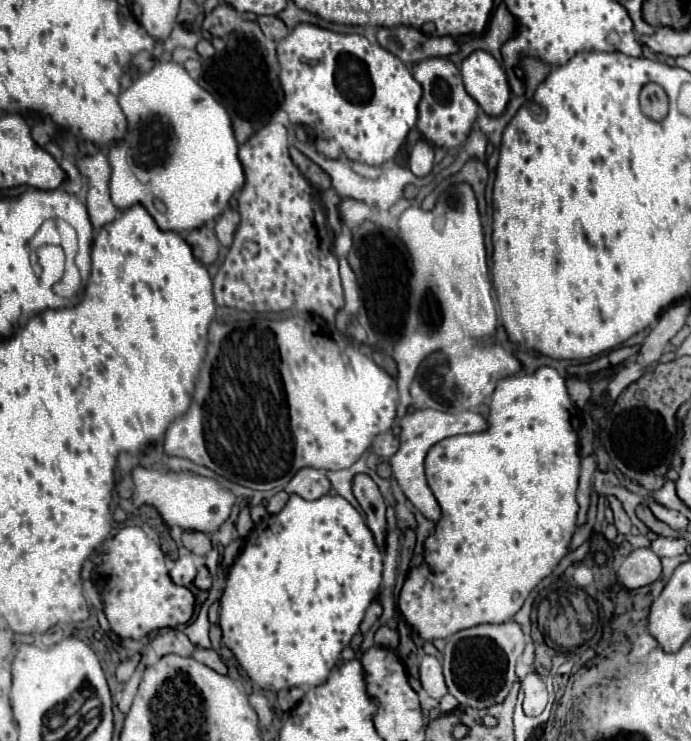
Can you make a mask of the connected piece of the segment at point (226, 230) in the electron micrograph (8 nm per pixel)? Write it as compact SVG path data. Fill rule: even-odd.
M225 210L219 218L217 218L217 222L215 222L215 234L217 234L217 238L219 238L219 242L223 244L223 246L231 246L231 242L233 242L233 234L235 234L235 230L237 230L237 224L239 224L239 212L237 210Z

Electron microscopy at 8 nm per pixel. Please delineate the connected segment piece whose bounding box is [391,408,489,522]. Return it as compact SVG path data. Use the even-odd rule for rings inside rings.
M425 408L425 410L415 410L415 412L405 414L399 420L399 426L401 426L401 434L399 434L401 448L391 458L393 476L395 476L397 484L401 486L403 494L407 496L407 500L425 518L429 518L431 522L437 522L441 518L441 508L439 508L439 502L435 500L435 496L433 496L433 492L431 492L431 488L427 486L427 480L425 480L425 456L427 456L429 448L433 444L441 442L443 438L449 438L449 436L485 432L489 424L487 424L487 420L479 412L473 412L473 410L465 410L465 412L459 412L459 414L445 414L445 412L439 412L439 410Z

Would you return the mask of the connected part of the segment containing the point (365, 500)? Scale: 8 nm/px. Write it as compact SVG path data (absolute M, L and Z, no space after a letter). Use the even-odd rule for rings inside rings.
M357 474L353 482L353 494L363 508L365 524L373 532L379 550L385 550L387 540L387 520L385 520L385 500L377 488L377 484L367 474Z

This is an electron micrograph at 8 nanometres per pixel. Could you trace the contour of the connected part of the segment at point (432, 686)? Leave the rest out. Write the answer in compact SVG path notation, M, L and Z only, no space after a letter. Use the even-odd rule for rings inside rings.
M423 656L423 662L419 666L421 672L421 686L423 690L435 698L441 700L447 694L447 686L443 680L443 668L435 656Z

